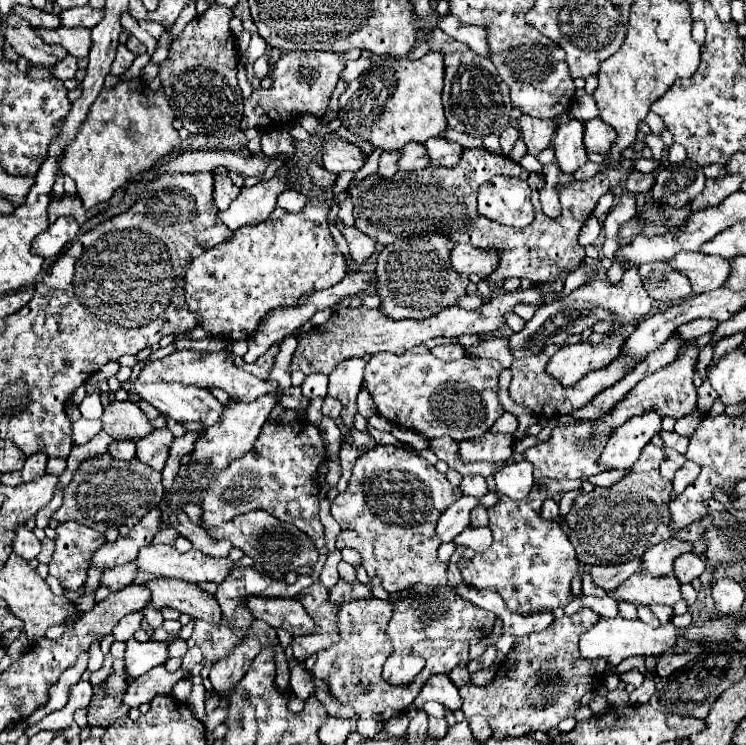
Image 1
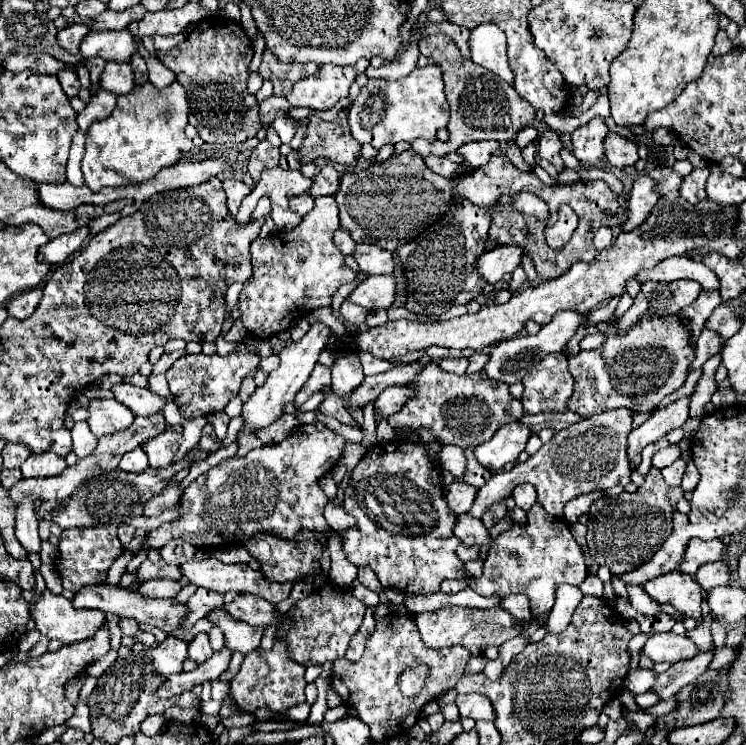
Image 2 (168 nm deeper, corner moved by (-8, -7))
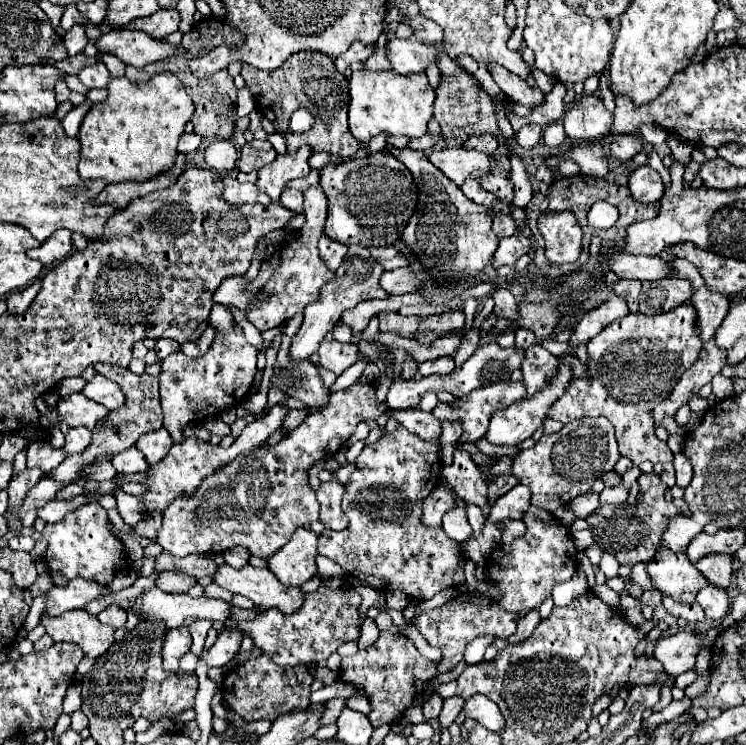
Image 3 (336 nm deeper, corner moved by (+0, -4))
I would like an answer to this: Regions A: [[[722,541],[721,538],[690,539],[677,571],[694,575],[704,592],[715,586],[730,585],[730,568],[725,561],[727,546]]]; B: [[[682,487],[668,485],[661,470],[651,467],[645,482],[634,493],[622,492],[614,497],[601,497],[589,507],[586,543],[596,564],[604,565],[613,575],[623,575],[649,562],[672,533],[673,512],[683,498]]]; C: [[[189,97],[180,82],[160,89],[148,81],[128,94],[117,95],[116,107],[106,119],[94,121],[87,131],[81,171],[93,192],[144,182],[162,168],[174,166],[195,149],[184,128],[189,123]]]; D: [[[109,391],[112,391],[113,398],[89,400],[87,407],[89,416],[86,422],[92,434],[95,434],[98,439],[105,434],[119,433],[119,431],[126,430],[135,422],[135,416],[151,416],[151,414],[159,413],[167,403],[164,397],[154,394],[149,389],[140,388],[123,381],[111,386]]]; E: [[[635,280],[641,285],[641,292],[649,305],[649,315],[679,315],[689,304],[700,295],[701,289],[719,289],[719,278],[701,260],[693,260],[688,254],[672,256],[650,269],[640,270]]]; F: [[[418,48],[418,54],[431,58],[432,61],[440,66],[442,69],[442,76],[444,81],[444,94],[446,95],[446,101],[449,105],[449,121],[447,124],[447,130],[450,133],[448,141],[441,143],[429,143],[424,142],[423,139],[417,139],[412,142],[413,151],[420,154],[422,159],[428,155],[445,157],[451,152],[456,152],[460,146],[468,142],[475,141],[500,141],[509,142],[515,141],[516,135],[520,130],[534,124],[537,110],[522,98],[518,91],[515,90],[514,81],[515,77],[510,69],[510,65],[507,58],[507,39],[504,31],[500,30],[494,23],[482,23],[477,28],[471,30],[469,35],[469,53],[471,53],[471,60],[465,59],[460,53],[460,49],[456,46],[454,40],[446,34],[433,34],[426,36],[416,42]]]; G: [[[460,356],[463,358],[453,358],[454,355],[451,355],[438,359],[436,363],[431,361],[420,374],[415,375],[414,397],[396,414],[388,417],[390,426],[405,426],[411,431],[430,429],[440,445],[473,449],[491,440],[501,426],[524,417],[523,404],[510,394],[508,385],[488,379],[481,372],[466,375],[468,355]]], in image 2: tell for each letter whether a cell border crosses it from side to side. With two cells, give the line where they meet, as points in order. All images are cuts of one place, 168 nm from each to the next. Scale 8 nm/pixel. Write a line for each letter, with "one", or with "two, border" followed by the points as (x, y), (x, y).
A: two, border (724, 561), (717, 560), (704, 563), (694, 575)
B: one
C: one
D: two, border (112, 398), (123, 403), (135, 415)
E: two, border (641, 285), (645, 281), (651, 280), (675, 281), (677, 279), (693, 279), (701, 288)
F: two, border (470, 60), (485, 69), (489, 69), (512, 85)
G: two, border (436, 362), (444, 371), (464, 373)

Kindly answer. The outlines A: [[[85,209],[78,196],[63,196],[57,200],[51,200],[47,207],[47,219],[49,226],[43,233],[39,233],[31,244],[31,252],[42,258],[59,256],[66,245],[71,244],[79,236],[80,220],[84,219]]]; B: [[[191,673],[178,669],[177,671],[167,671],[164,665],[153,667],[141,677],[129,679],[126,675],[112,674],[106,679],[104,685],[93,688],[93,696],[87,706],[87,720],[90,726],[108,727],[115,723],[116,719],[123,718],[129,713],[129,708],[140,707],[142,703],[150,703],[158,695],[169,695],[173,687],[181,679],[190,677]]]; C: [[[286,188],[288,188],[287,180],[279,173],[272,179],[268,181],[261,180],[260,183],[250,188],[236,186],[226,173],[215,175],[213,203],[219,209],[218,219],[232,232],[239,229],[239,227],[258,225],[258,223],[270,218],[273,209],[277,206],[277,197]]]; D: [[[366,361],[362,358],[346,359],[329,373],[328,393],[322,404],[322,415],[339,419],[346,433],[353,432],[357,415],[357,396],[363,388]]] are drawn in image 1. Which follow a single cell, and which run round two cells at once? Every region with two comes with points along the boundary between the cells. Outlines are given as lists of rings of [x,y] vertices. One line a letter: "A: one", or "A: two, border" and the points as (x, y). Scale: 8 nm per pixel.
A: two, border (79, 221), (67, 215), (61, 215), (49, 224)
B: two, border (130, 679), (122, 697), (123, 703), (128, 708)
C: two, border (241, 187), (228, 206), (224, 210), (219, 210)
D: two, border (327, 395), (329, 394), (339, 400), (341, 405), (339, 417)

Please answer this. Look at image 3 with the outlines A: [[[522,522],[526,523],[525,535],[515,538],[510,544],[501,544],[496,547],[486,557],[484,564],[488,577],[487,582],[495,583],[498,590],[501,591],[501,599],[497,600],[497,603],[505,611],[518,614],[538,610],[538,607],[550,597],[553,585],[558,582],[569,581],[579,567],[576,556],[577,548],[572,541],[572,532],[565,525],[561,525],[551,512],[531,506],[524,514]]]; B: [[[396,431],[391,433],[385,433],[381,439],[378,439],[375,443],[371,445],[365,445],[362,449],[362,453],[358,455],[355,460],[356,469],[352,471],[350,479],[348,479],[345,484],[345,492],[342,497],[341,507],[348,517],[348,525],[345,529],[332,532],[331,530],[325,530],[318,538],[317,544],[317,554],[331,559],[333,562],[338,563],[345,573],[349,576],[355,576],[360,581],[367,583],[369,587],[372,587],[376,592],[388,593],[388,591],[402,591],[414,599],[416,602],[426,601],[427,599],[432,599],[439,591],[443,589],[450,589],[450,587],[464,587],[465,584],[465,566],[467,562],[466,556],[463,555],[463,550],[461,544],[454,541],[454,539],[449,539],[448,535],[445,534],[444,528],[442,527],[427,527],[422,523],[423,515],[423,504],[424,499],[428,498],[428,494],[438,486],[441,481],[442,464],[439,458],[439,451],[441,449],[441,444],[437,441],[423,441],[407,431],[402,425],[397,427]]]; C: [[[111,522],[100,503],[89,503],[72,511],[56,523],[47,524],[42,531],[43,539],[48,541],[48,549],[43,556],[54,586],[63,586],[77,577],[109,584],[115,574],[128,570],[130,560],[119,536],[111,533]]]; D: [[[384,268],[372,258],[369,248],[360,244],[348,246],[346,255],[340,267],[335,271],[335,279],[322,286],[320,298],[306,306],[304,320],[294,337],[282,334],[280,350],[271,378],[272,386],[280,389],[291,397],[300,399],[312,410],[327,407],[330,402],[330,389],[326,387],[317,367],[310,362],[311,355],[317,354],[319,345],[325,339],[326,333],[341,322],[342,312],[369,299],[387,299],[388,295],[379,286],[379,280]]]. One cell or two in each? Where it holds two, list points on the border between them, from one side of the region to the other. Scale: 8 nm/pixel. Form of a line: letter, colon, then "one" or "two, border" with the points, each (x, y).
A: one
B: one
C: one
D: two, border (291, 339), (287, 352), (288, 357), (292, 361), (309, 360)

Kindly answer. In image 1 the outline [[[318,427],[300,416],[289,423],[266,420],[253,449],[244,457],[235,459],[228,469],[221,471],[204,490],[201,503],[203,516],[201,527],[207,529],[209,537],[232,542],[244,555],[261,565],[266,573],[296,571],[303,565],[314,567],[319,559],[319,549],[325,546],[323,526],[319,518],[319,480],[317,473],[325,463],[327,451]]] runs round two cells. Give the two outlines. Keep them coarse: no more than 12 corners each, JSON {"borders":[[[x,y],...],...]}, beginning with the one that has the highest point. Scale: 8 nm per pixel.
{"borders":[[[302,416],[266,420],[254,448],[204,490],[208,530],[263,510],[325,546],[317,473]],[[263,510],[208,529],[269,575],[314,567],[304,531]]]}

